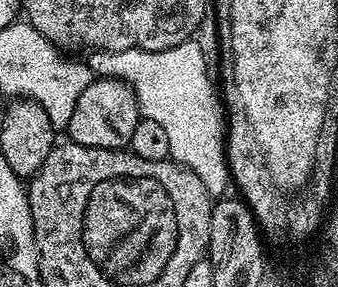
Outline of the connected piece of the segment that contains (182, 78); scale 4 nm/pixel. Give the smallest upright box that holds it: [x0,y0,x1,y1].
[89,40,231,195]

